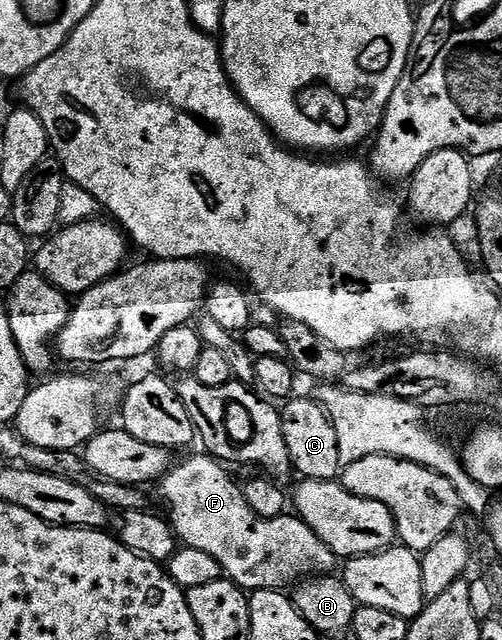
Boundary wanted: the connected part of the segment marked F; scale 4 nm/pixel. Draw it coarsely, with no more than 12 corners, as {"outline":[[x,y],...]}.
{"outline":[[214,456],[157,484],[186,547],[251,592],[336,571],[294,514],[253,514]]}

